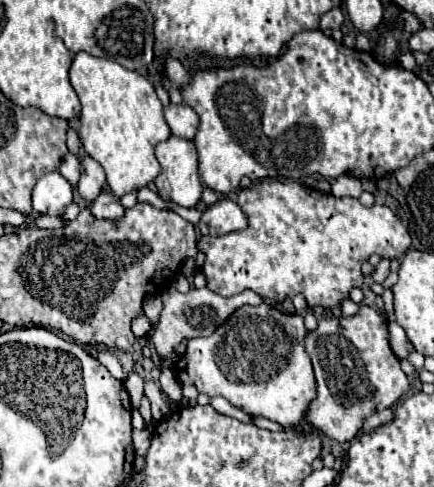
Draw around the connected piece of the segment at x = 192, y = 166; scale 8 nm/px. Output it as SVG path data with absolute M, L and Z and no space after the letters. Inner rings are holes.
M170 135L166 141L158 143L156 147L156 157L158 163L162 167L160 175L154 179L158 195L164 199L170 199L172 203L180 205L180 207L196 207L200 203L200 195L202 195L202 181L198 175L198 153L196 153L196 145L188 139L180 139L176 135Z

